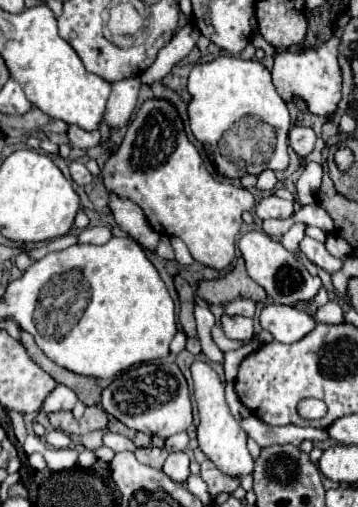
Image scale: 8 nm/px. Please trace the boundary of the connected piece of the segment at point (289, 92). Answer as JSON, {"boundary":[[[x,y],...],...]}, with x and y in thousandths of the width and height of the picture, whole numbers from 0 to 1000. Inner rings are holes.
{"boundary":[[[922,73],[905,89],[894,89],[888,97],[855,97],[844,105],[810,105],[810,101],[788,101],[777,105],[771,120],[765,120],[765,136],[760,136],[760,156],[765,168],[782,183],[782,191],[793,199],[821,199],[821,191],[838,191],[860,203],[860,215],[877,227],[922,227],[944,215],[950,203],[950,168],[955,168],[955,152],[950,152],[950,128],[944,128],[944,93],[950,93],[950,77],[944,73]]]}

